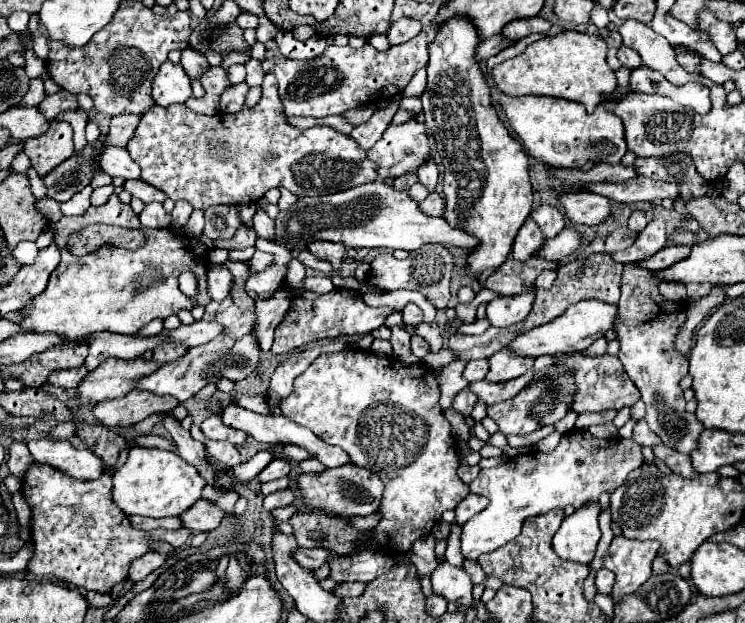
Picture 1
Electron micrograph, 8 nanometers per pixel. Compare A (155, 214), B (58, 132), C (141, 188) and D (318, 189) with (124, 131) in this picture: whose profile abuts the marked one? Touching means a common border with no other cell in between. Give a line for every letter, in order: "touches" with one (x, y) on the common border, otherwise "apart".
A: apart
B: apart
C: apart
D: touches (134, 132)

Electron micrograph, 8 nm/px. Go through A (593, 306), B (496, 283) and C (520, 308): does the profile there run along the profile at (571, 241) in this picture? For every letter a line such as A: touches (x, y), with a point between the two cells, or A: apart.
A: apart
B: touches (548, 259)
C: apart

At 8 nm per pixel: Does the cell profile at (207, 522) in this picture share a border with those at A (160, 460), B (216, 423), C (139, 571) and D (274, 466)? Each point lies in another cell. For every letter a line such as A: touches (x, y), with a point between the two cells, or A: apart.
A: touches (189, 507)
B: apart
C: apart
D: apart

